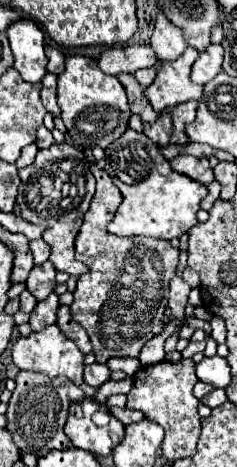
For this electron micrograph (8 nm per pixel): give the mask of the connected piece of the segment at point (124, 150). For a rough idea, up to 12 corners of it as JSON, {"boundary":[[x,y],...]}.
{"boundary":[[128,128],[104,170],[124,196],[110,234],[180,238],[206,186]]}

